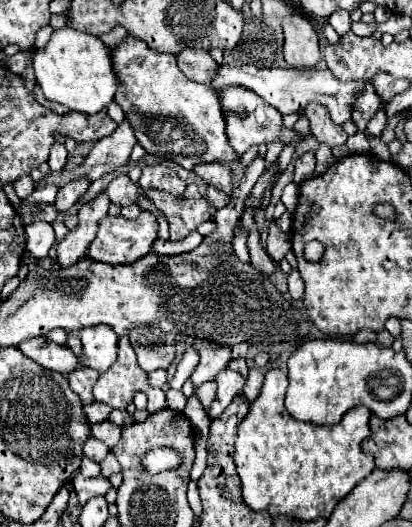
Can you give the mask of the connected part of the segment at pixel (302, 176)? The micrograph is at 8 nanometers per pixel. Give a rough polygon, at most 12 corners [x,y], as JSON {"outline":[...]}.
{"outline":[[311,151],[295,161],[295,183],[303,183],[315,173]]}

